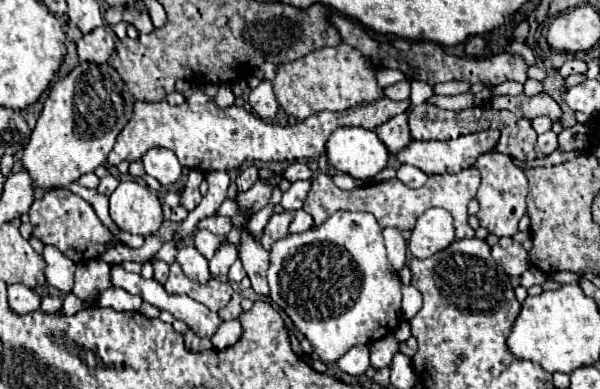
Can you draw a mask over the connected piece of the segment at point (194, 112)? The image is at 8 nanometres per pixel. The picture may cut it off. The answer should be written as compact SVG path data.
M204 87L196 89L182 105L174 107L166 101L146 103L136 101L132 119L126 123L126 127L120 131L116 145L112 153L108 155L110 165L118 165L120 161L138 161L148 147L166 147L176 153L182 165L190 169L198 169L202 173L216 169L216 171L230 171L240 167L244 161L296 161L300 157L318 159L320 155L326 155L326 141L338 127L348 125L368 125L368 129L374 129L382 123L392 119L394 115L406 111L410 101L390 101L380 99L374 103L358 105L354 109L330 113L320 111L310 115L308 119L296 123L296 125L272 125L256 117L254 113L248 113L244 107L228 107L220 109L214 99L210 99L204 93Z

